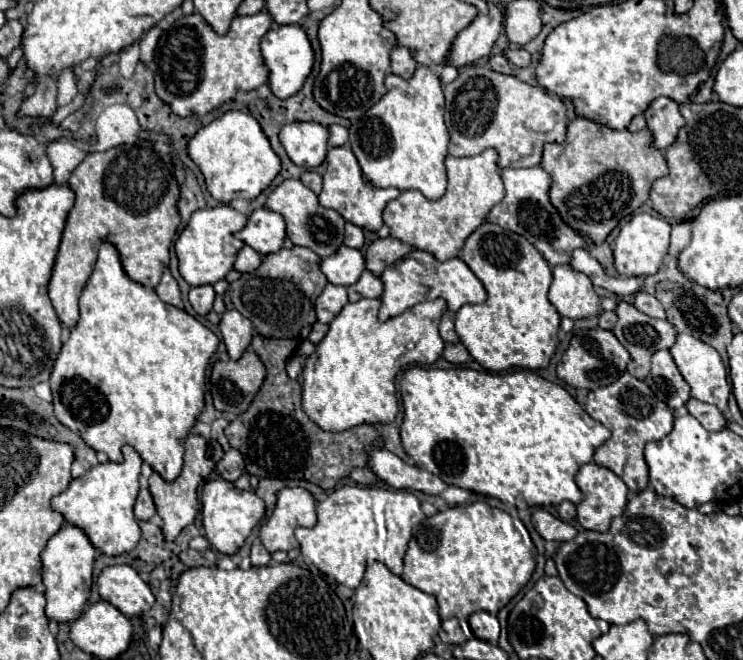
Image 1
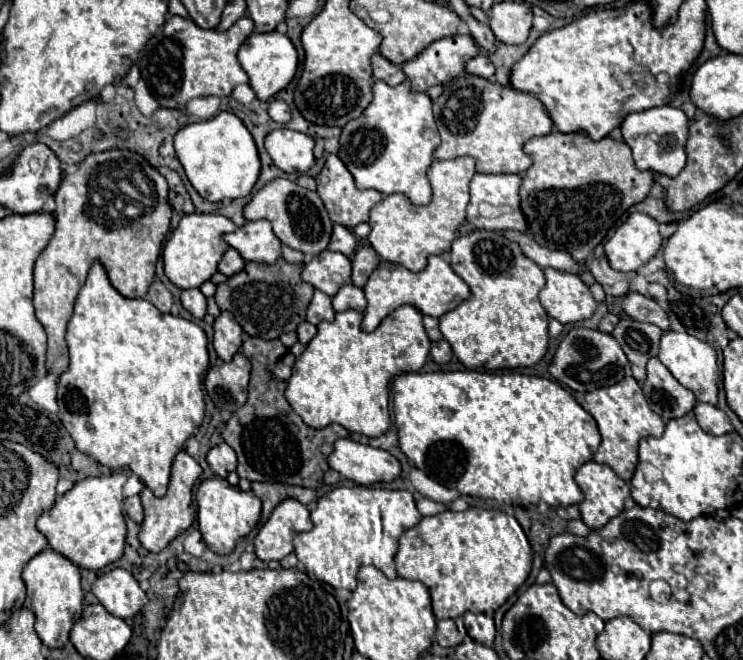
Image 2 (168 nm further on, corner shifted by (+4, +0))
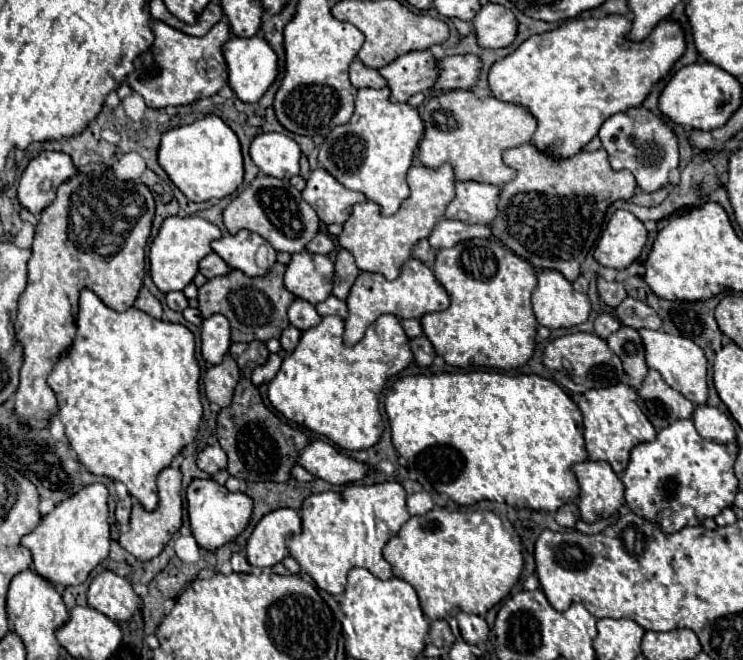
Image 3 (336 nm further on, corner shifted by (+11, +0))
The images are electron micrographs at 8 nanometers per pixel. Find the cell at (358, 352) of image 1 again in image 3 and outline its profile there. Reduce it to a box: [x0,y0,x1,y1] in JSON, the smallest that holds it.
[267,314,413,450]

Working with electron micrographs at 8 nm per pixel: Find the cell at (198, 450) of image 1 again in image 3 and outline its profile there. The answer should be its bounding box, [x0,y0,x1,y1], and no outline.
[119,468,183,562]

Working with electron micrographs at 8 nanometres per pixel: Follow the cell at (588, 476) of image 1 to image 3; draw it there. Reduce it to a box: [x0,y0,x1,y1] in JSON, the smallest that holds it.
[573,460,625,522]

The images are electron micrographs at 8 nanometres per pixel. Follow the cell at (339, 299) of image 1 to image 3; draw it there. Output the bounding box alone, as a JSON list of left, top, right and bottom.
[287,298,321,330]

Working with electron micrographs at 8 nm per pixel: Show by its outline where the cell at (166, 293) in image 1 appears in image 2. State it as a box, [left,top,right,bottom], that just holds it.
[146,278,172,312]

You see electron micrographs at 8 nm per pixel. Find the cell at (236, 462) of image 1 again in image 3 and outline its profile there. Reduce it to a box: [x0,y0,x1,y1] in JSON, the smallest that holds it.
[197,446,227,474]

